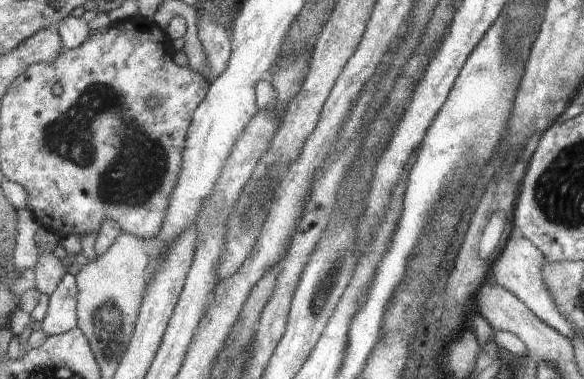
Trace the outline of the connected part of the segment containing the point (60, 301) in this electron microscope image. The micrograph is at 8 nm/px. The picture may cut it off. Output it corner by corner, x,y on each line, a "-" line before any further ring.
75,273
66,274
49,295
49,305
41,329
48,335
64,334
79,324
79,286

